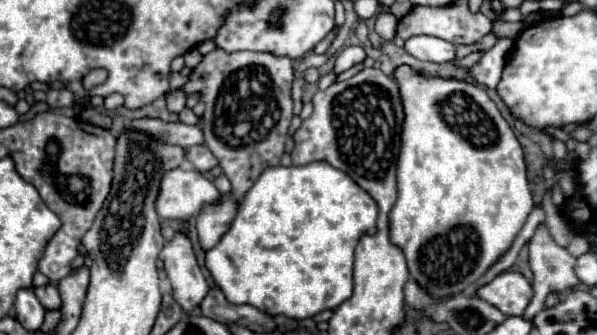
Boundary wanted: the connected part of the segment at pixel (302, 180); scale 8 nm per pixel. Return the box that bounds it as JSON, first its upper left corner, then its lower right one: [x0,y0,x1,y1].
[205,163,377,319]

